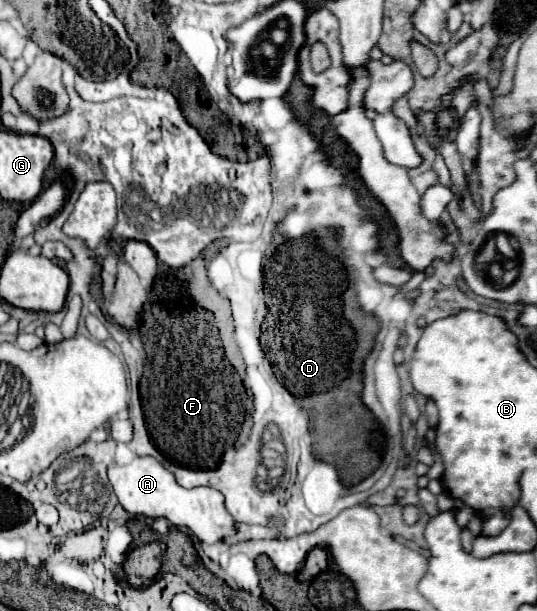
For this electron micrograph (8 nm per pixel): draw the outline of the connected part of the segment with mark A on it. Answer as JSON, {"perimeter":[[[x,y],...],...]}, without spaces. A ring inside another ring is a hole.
{"perimeter":[[[134,457],[128,465],[112,463],[108,467],[108,477],[120,505],[132,515],[166,517],[176,527],[190,527],[202,543],[216,543],[234,533],[234,519],[226,511],[224,495],[220,491],[212,487],[184,489],[176,477],[172,477],[172,471],[164,469],[156,457]]]}

